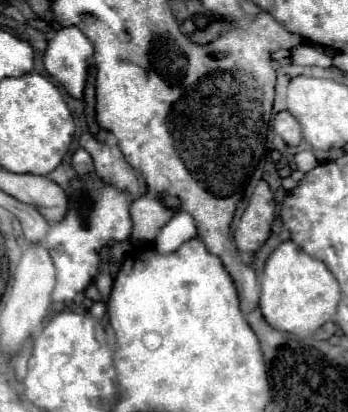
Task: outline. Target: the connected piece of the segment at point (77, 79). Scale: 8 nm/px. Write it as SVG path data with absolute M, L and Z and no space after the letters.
M65 27L49 41L43 63L47 73L53 75L71 97L81 99L87 79L87 57L91 55L91 41L77 27Z

